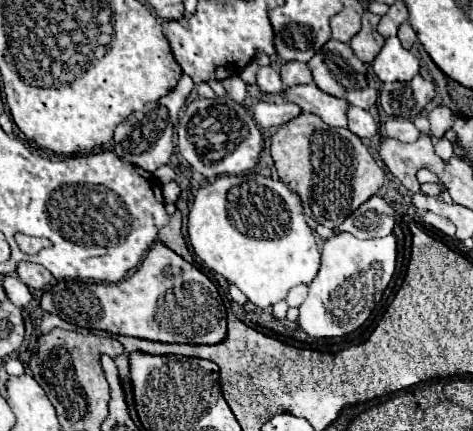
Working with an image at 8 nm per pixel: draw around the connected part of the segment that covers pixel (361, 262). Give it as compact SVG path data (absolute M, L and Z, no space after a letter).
M339 231L325 241L321 267L309 285L309 295L301 303L299 325L311 339L339 337L355 331L381 301L397 263L397 237L391 233L379 239L357 239Z

